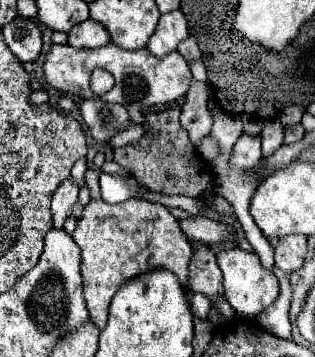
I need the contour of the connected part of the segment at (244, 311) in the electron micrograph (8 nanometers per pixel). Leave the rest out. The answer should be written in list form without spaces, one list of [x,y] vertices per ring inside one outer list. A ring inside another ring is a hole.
[[[241,247],[223,249],[217,253],[217,263],[223,273],[223,289],[225,297],[231,303],[231,307],[245,317],[259,315],[265,307],[269,307],[279,297],[279,283],[277,277],[265,271],[265,267],[259,261],[259,255],[253,251],[245,251]]]

